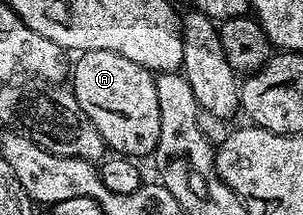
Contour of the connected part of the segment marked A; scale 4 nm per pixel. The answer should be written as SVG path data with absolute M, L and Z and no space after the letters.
M90 50L75 57L70 68L70 87L74 98L78 98L78 106L86 110L86 118L94 122L98 134L102 134L105 145L113 153L129 158L151 157L155 153L158 146L160 111L156 76L148 69L138 66L138 62L130 62L130 58L122 58L122 54L114 54L114 50Z

